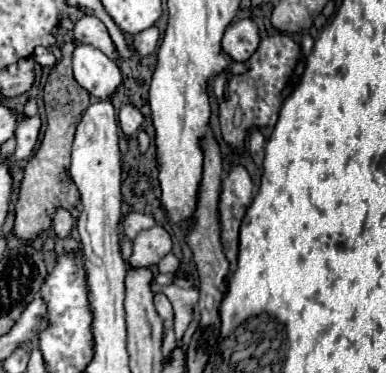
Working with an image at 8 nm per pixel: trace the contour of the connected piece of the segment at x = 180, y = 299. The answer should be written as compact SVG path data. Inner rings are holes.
M195 281L193 291L191 291L191 287L187 287L187 291L175 291L175 287L169 287L165 295L169 297L169 301L171 301L173 309L175 309L175 335L177 335L177 337L179 337L179 341L181 341L183 331L187 329L189 321L191 321L191 319L193 319L193 315L195 315L195 311L193 311L193 309L195 309L195 303L197 303L197 299L199 299L199 287L197 287L197 281Z

